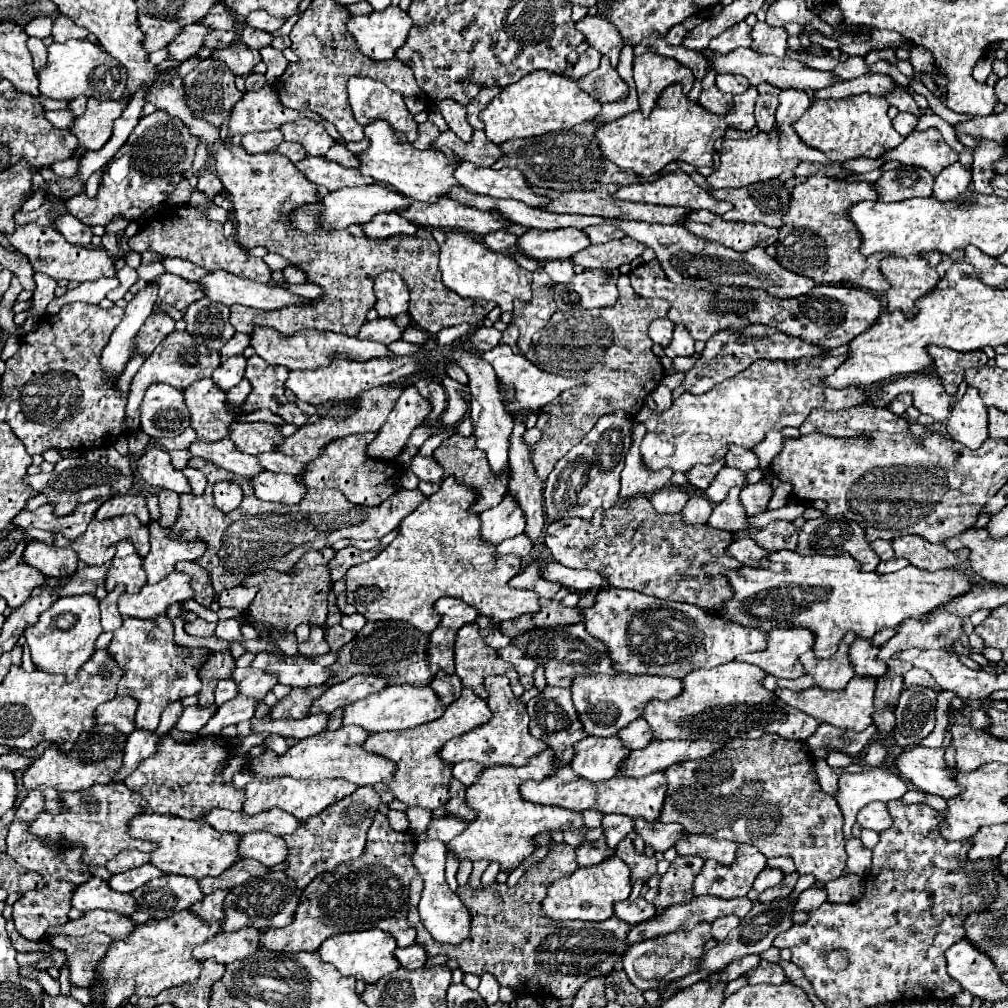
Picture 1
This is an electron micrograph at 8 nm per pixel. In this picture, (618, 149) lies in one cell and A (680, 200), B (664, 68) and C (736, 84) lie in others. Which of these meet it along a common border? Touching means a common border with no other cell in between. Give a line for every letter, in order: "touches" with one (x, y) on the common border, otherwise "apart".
A: touches (652, 177)
B: touches (660, 95)
C: touches (742, 92)

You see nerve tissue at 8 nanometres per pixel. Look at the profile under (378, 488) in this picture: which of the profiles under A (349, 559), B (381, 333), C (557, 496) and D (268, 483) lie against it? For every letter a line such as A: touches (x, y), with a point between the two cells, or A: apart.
A: apart
B: apart
C: apart
D: touches (300, 481)

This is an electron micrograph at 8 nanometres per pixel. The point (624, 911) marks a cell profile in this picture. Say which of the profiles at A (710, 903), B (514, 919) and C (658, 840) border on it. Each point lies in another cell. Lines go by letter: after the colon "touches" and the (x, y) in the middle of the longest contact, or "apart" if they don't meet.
A: touches (643, 920)
B: touches (622, 920)
C: apart

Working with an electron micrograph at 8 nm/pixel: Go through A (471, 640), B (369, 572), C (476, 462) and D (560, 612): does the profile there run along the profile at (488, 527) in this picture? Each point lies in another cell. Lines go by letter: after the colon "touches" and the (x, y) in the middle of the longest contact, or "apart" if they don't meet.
A: apart
B: touches (480, 535)
C: touches (494, 505)
D: apart

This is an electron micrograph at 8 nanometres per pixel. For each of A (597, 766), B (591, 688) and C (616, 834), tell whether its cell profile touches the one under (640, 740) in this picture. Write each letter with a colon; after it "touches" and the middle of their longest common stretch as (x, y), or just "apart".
A: touches (622, 742)
B: touches (627, 724)
C: apart

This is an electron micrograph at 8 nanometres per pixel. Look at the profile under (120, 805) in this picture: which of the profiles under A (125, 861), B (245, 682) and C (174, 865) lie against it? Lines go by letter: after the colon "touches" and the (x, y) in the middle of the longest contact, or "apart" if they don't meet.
A: touches (129, 849)
B: apart
C: touches (140, 838)

